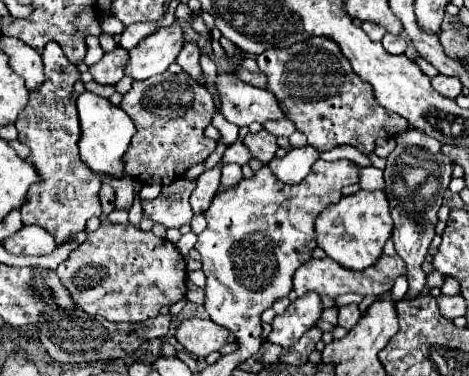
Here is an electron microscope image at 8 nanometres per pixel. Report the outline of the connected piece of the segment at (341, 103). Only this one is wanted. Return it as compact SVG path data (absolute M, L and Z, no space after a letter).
M313 37L289 49L267 49L257 57L259 67L267 75L267 91L271 91L297 131L307 137L307 143L317 151L331 151L339 145L353 145L369 155L379 137L395 137L409 127L397 113L377 105L369 83L351 83L355 77L349 61L337 45L325 37Z

